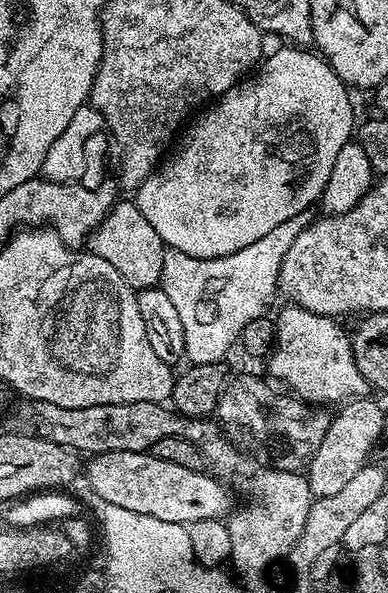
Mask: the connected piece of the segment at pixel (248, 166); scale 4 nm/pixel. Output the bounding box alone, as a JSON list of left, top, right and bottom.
[134,44,354,258]

